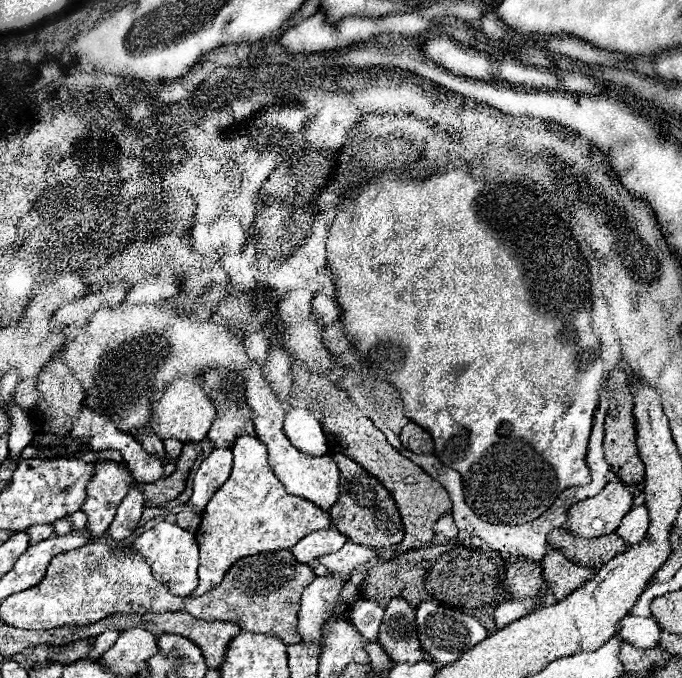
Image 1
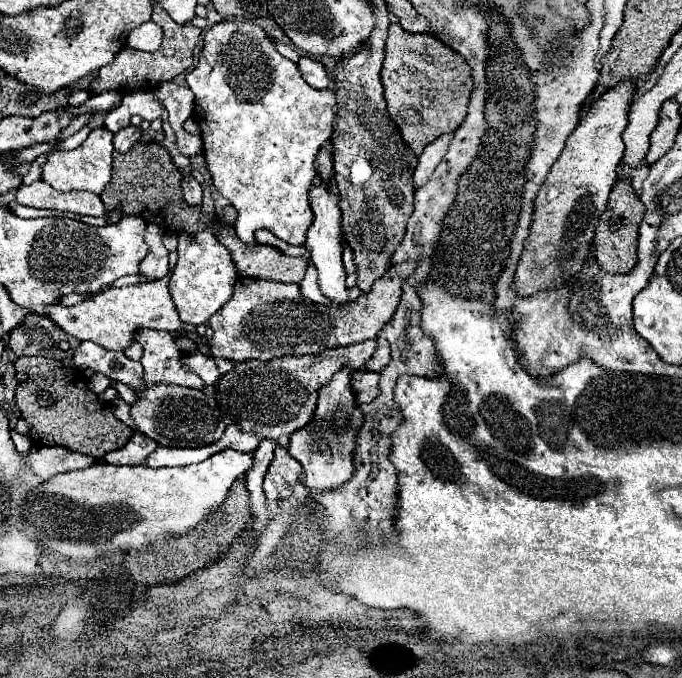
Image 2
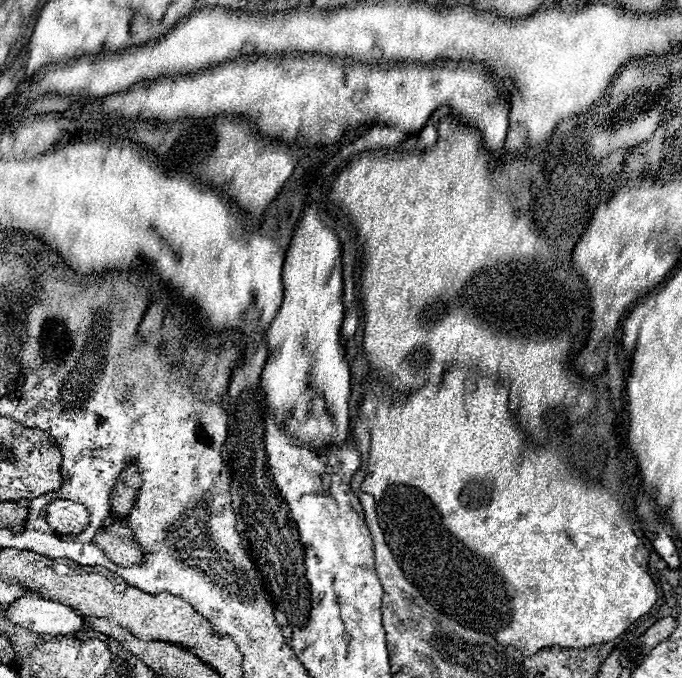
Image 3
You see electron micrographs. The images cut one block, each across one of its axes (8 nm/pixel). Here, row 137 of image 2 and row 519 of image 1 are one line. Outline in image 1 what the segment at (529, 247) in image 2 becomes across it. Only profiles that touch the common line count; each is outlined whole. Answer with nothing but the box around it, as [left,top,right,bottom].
[568,482,632,536]

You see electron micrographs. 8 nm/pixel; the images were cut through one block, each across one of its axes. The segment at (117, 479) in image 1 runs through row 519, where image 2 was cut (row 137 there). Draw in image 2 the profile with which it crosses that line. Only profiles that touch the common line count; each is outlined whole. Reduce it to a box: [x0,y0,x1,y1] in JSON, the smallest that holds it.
[42,128,114,194]

